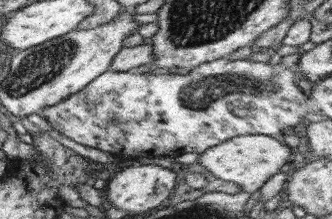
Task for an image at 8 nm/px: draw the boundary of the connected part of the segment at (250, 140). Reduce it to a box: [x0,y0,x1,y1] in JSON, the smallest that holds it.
[196,134,295,194]

